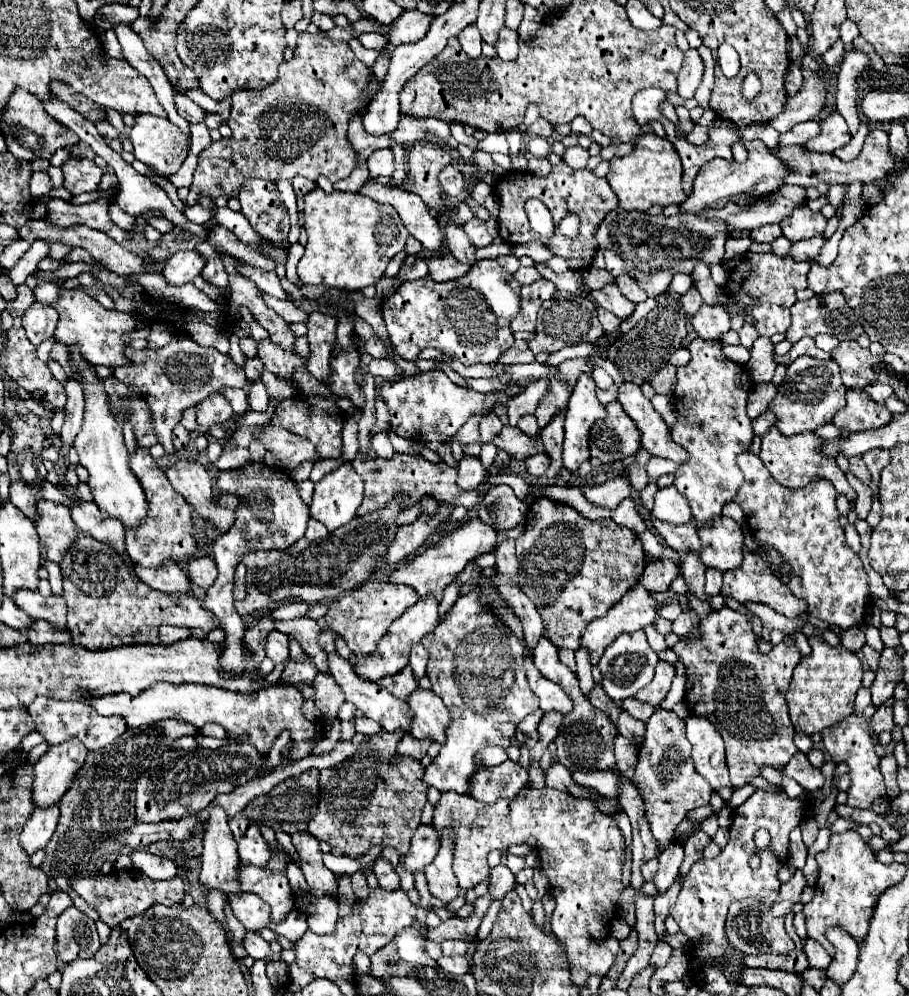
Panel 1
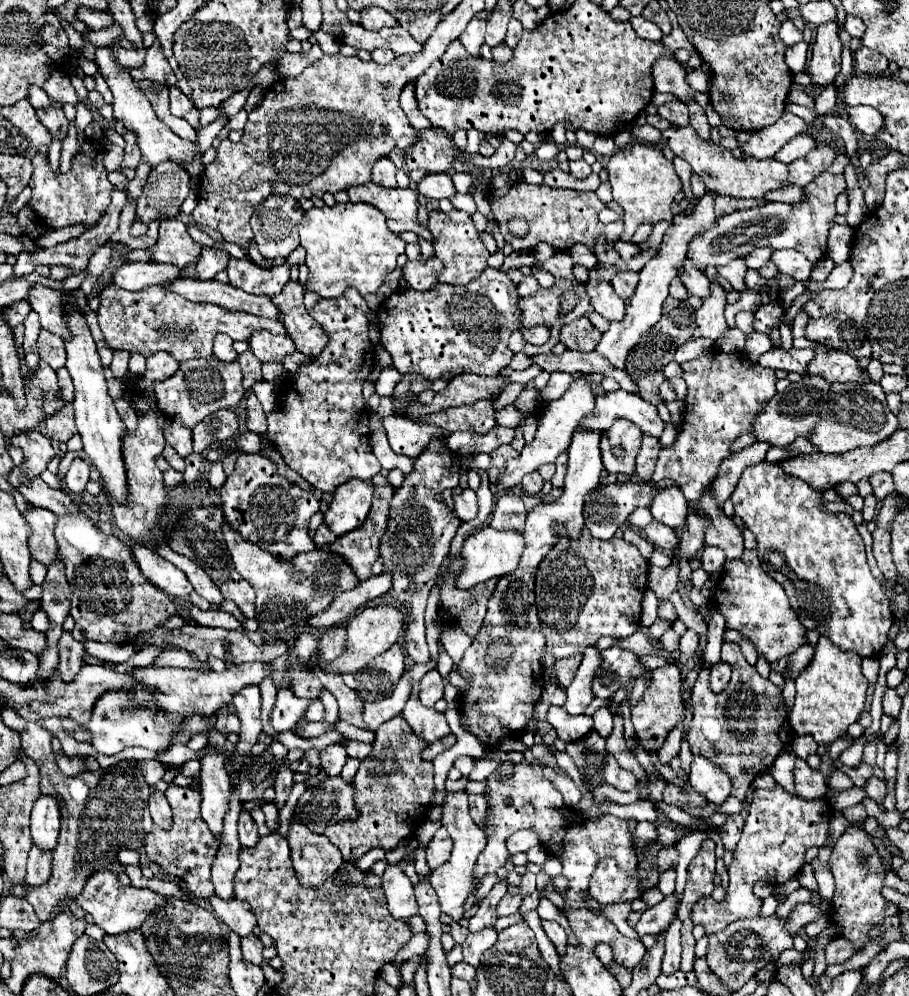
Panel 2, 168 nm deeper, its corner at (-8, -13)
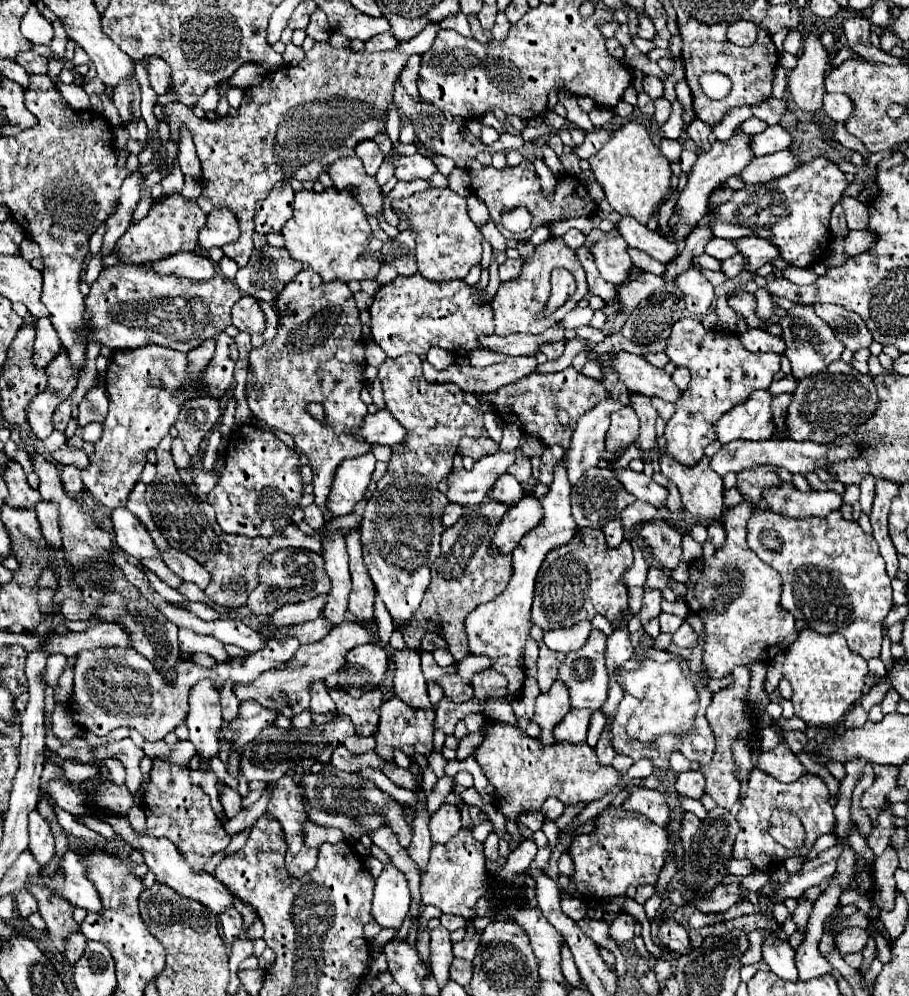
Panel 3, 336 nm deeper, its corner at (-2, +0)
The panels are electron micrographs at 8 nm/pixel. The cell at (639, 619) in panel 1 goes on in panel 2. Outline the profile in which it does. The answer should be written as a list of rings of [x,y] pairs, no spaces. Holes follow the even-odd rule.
[[[588,646],[582,658],[582,664],[578,666],[572,684],[566,688],[566,702],[564,702],[564,710],[572,716],[584,714],[586,706],[592,702],[592,676],[596,672],[596,668],[600,666],[600,658],[598,652]]]

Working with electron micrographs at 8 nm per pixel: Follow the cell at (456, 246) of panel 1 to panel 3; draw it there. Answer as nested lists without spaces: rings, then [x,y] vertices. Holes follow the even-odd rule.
[[[426,189],[412,197],[396,199],[392,207],[398,213],[408,215],[410,227],[416,231],[418,271],[426,275],[426,279],[462,279],[476,263],[480,263],[482,233],[468,217],[466,199],[452,189]]]

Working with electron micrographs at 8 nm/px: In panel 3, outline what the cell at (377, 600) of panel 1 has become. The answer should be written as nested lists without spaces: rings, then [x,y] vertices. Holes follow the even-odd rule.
[[[344,621],[338,627],[334,627],[322,641],[300,645],[298,651],[294,653],[294,657],[284,667],[262,673],[254,683],[250,683],[246,687],[234,687],[234,693],[240,701],[246,701],[246,699],[260,701],[264,707],[270,707],[270,709],[278,711],[280,715],[286,715],[292,719],[294,715],[298,715],[310,707],[308,685],[312,681],[324,681],[330,673],[340,671],[346,665],[346,653],[358,645],[374,641],[374,637],[376,637],[376,633],[372,629],[368,629],[360,623],[354,623],[354,621]]]

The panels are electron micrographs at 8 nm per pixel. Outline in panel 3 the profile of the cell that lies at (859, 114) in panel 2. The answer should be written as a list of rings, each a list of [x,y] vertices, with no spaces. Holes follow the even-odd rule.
[[[826,93],[822,109],[834,119],[846,123],[846,119],[854,113],[854,103],[844,93]]]

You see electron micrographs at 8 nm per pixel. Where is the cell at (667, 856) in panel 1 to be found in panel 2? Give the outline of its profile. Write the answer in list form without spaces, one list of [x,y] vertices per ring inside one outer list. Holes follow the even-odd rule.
[[[676,894],[664,898],[658,906],[648,908],[648,910],[642,914],[640,922],[634,926],[634,930],[638,932],[638,936],[658,934],[658,932],[662,932],[666,926],[672,924],[674,916],[676,916]]]

